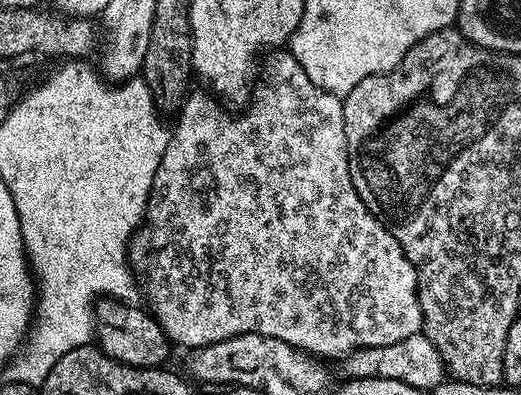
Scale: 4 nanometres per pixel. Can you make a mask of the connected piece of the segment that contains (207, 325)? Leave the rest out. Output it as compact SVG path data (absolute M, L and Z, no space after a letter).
M289 50L272 51L262 61L261 79L254 85L253 95L240 111L244 111L240 116L230 116L223 112L224 105L210 91L202 91L192 91L178 109L179 121L175 128L173 124L170 129L165 154L161 154L161 166L157 166L157 174L153 174L147 214L139 229L132 234L131 243L127 245L127 259L141 277L142 287L143 284L147 287L146 303L172 345L184 344L187 350L204 348L213 342L225 342L225 338L252 332L281 338L281 342L289 342L293 347L316 358L342 358L358 348L389 346L392 342L401 342L401 338L420 335L423 315L419 305L415 267L409 258L405 258L403 248L397 238L393 238L387 225L382 224L367 209L365 202L361 202L349 174L342 99L309 82L309 74L305 74L301 62L297 62Z

